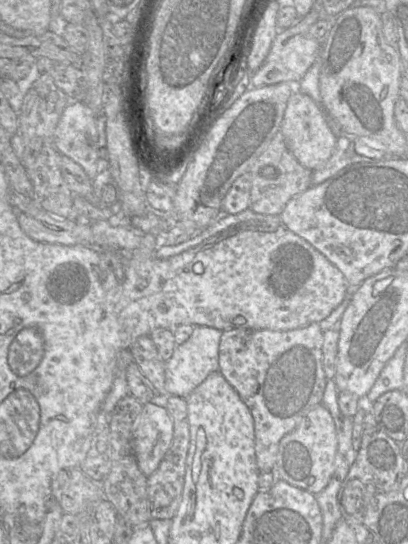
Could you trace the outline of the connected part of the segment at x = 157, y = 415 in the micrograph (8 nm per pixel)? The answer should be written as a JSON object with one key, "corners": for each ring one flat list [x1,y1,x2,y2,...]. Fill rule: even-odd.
{"corners":[[143,404,134,423,134,452,139,469,148,477,157,470,173,440,173,420,166,407]]}

